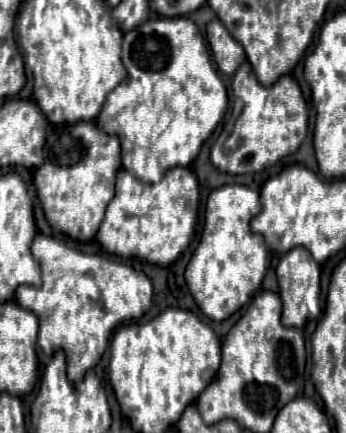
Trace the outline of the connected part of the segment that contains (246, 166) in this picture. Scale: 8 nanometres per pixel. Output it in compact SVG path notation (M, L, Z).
M246 61L232 77L234 105L230 119L210 149L210 161L224 173L240 175L272 167L282 157L294 153L308 131L308 109L294 77L282 75L272 87L256 83L250 63Z

